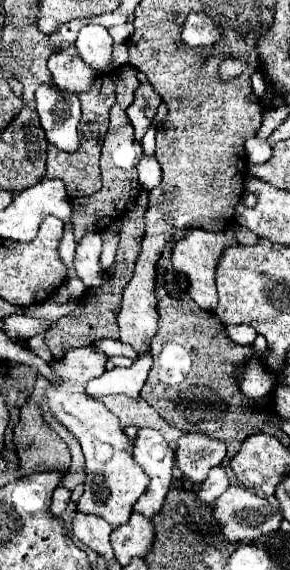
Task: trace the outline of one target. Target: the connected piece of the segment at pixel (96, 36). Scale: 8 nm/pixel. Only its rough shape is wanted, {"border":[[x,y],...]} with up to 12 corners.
{"border":[[84,26],[78,54],[92,68],[110,62],[114,40],[106,28]]}

